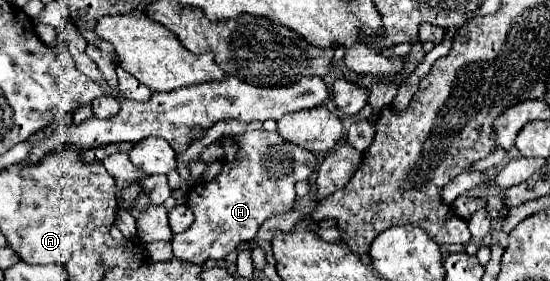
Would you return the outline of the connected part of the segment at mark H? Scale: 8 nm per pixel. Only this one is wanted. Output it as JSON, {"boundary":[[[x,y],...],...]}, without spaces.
{"boundary":[[[256,129],[244,135],[222,137],[220,147],[224,149],[220,175],[204,183],[204,187],[192,189],[186,205],[196,219],[188,231],[172,239],[174,257],[194,265],[202,265],[208,259],[222,261],[240,241],[256,237],[266,219],[292,211],[296,201],[294,185],[310,179],[316,169],[314,153],[286,143],[278,131]]]}

